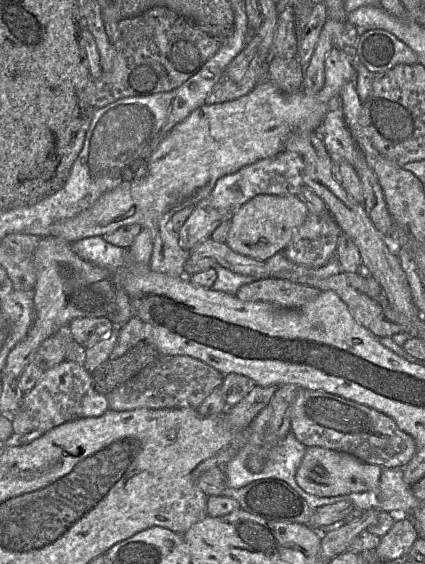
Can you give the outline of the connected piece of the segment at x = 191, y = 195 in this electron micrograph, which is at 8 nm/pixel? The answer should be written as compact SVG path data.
M332 48L325 59L324 86L315 95L308 95L302 89L284 93L267 79L238 99L203 104L165 135L148 159L148 174L144 179L122 181L90 208L54 223L49 236L61 237L73 244L126 225L139 224L152 235L151 270L172 277L185 276L189 253L181 247L178 232L171 228L173 214L206 198L218 179L285 150L286 140L292 132L319 132L327 112L339 107L343 86L355 76L356 70L349 57Z

